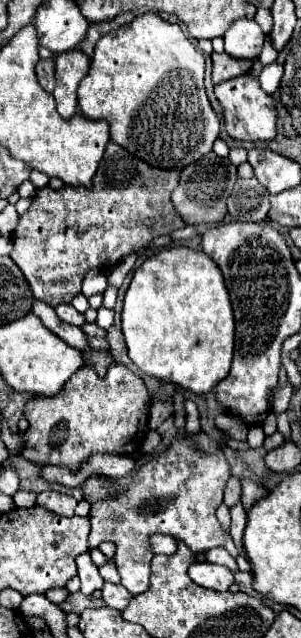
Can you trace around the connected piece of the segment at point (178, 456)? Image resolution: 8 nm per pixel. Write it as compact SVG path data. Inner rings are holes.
M174 439L164 453L138 467L134 479L120 495L106 497L92 505L88 545L90 549L96 549L102 541L112 541L116 545L114 563L120 567L122 585L132 595L140 595L150 587L150 561L154 557L150 535L154 533L164 533L178 541L182 539L182 543L194 553L224 547L232 557L238 557L232 537L216 517L228 479L230 469L222 449L216 453L204 453L188 439Z

